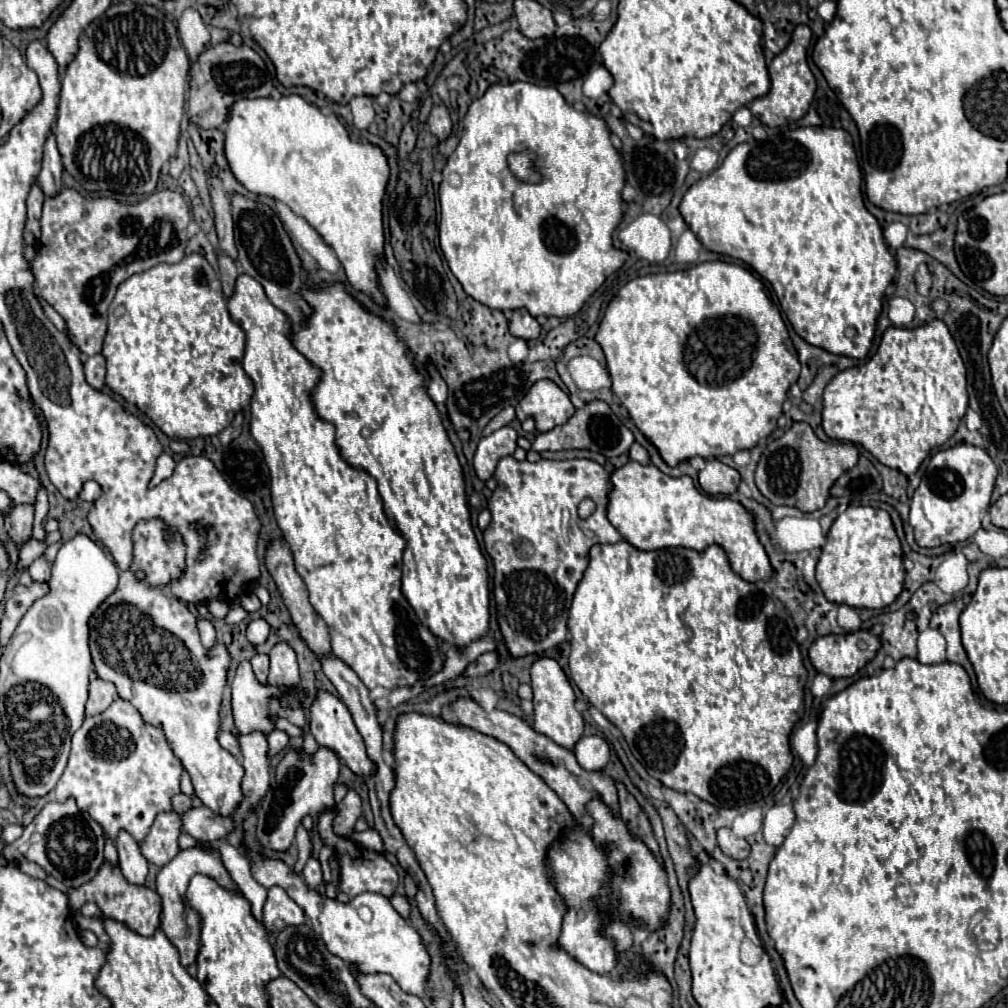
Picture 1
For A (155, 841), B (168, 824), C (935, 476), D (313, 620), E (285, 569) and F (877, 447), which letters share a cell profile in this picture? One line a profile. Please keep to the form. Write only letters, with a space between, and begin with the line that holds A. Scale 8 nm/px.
A B
C
D E
F

